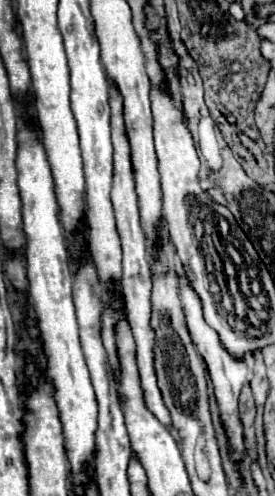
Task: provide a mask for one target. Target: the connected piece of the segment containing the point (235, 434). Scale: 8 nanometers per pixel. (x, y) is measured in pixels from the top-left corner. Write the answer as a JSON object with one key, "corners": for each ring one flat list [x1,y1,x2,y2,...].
{"corners":[[186,275,180,277,180,299,182,299,182,305,184,305,188,329,190,329,192,341,196,345,196,351,206,361,208,373,210,373,212,383,214,383,214,393,216,393,216,399,218,399,220,415,222,415,222,421,224,421,224,427,226,427,226,433,228,433,228,439,230,439,230,445,232,445,232,457,242,459,244,457,244,437,242,437,242,423,240,423,240,417,238,417,238,395,240,395,240,389,242,389,244,381,248,381,248,365,246,365,244,359,238,359,232,353,228,353,228,349,220,343,218,333,204,321,202,301,200,301,198,293,192,289]]}

